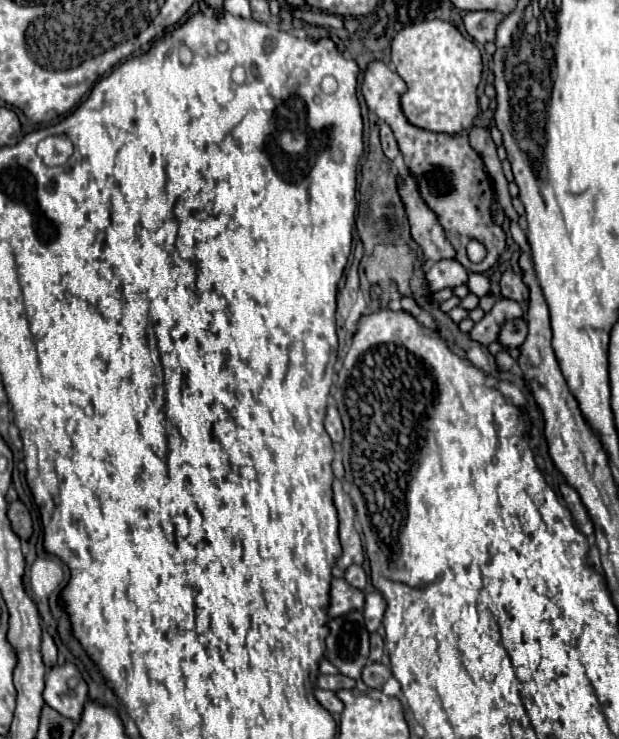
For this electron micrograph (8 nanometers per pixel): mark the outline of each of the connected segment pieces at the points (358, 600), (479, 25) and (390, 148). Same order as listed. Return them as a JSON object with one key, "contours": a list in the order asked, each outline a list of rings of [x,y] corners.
{"contours":[[[[334,579],[330,589],[330,617],[346,615],[350,611],[362,611],[364,591],[350,587],[346,579]]],[[[472,11],[464,17],[464,27],[470,37],[480,43],[488,43],[496,39],[496,27],[504,19],[500,11]]],[[[386,123],[380,125],[380,139],[382,139],[382,149],[384,149],[384,155],[388,159],[396,159],[398,157],[398,143],[396,143],[396,137],[394,133],[390,131],[390,127]]]]}

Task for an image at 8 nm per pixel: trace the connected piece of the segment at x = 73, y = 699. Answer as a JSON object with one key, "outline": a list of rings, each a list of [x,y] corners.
{"outline":[[[72,663],[48,669],[42,697],[44,703],[54,707],[60,715],[78,723],[86,703],[86,693],[86,683]]]}

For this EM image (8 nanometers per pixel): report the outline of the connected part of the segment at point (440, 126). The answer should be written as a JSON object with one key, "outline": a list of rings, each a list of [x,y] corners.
{"outline":[[[432,19],[404,27],[392,41],[392,63],[396,65],[396,73],[408,85],[408,91],[402,95],[402,111],[412,125],[450,135],[462,133],[464,129],[472,127],[478,115],[476,89],[482,77],[482,55],[478,47],[470,39],[466,39],[454,25],[442,19]]]}

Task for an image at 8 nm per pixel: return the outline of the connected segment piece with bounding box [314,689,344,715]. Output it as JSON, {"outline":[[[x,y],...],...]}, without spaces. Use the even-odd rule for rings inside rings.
{"outline":[[[316,689],[314,691],[314,695],[316,695],[316,699],[320,701],[320,705],[322,707],[326,707],[332,715],[336,715],[336,713],[342,713],[342,709],[344,709],[344,703],[338,699],[338,695],[334,693],[334,691],[324,691],[324,689]]]}

